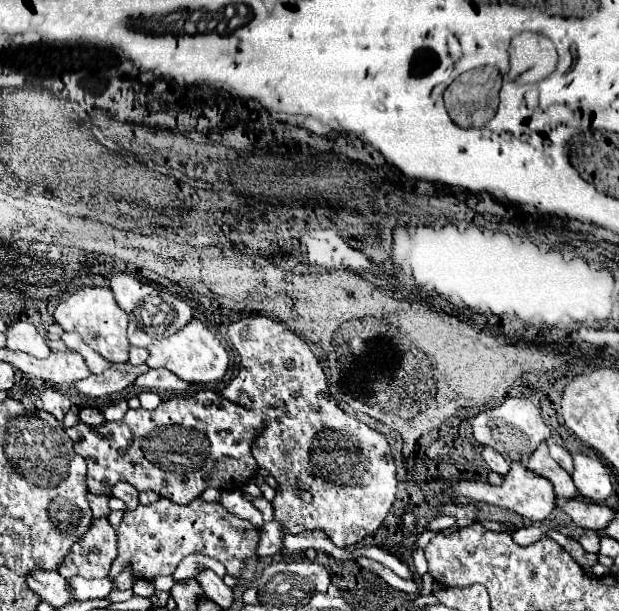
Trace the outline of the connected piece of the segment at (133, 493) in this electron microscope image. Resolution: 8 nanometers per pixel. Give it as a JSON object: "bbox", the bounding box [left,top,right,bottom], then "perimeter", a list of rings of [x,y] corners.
{"bbox":[111,483,139,509],"perimeter":[[[119,483],[115,485],[115,489],[111,491],[113,497],[125,501],[127,509],[135,509],[139,505],[139,491],[131,485],[131,483]]]}

